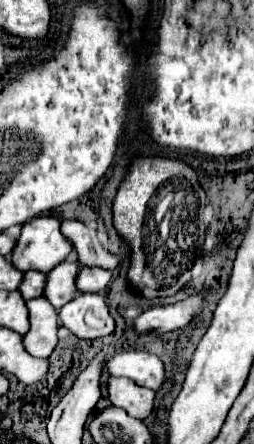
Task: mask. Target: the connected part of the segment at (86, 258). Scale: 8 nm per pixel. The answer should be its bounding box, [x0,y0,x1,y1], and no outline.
[62,220,120,270]

